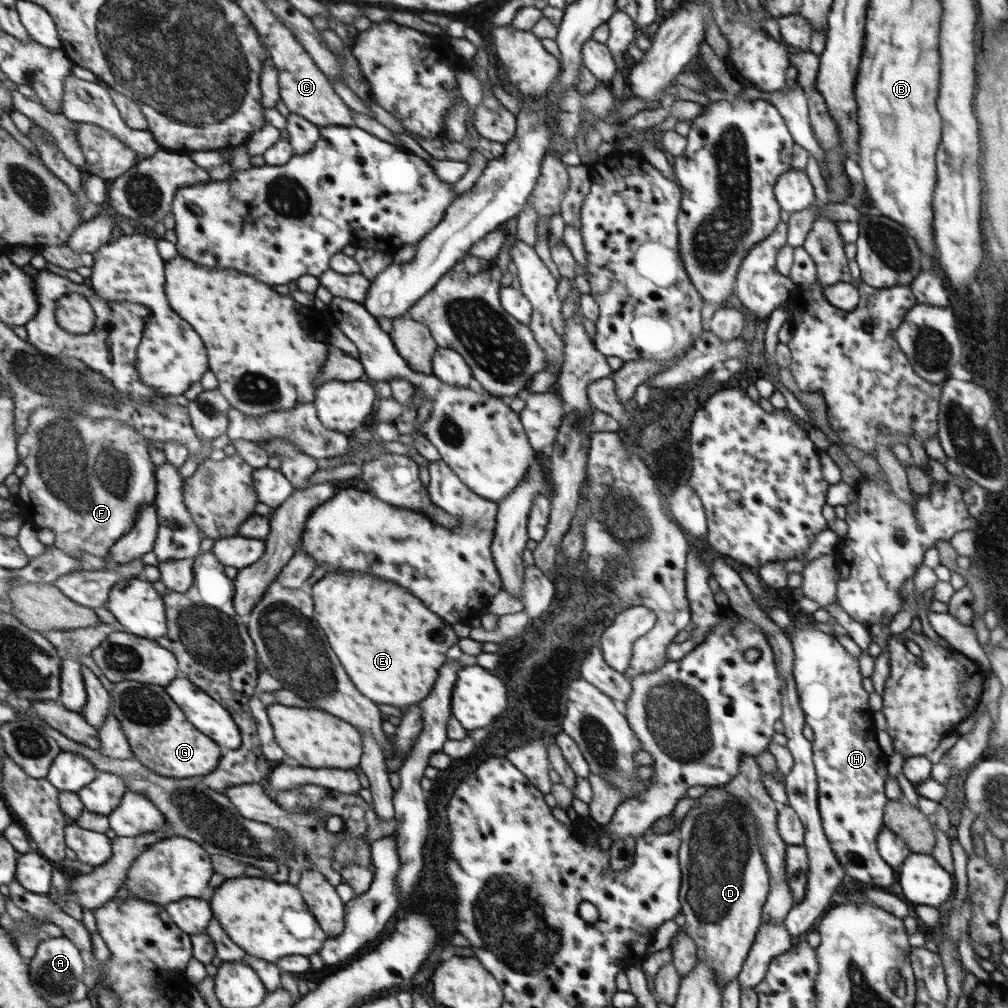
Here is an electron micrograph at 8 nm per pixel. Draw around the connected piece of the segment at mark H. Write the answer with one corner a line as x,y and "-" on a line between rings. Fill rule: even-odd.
807,624
807,626
809,627
803,627
802,629
792,628
788,634
788,639
790,640
794,654
792,675
794,683
796,684
796,693
798,694
800,707
804,714
804,724
808,724
812,730
812,739
809,742
812,747
812,764
817,782
816,799
819,820
826,839
829,842
829,846
835,854
835,858
842,866
843,873
856,882
871,884
871,886
883,886
883,890
885,890
887,886
891,886
891,884
895,882
895,880
893,880
893,870
891,870
891,866
887,866
886,861
882,859
877,849
877,836
879,832
881,832
881,828
885,825
883,816
885,815
887,800
884,795
884,783
885,777
887,777
887,770
885,770
887,758
885,758
885,754
879,750
879,746
877,746
877,742
875,742
875,730
873,730
873,722
871,722
871,710
869,710
869,706
867,706
867,692
861,688
861,674
859,674
859,670
857,670
857,662
855,662
855,659
848,652
845,652
845,649
840,644
837,644
835,638
831,638
831,636
827,636
827,634
823,634
823,632
811,630
810,624

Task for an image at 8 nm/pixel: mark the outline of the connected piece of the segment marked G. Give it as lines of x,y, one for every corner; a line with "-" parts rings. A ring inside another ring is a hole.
123,681
116,683
110,695
112,696
111,713
118,716
121,721
127,738
131,740
133,752
141,764
149,766
157,774
183,779
205,778
219,767
225,750
221,750
215,740
199,732
187,720
183,710
167,694
166,687
137,681
-
131,724
135,724
137,734
131,734

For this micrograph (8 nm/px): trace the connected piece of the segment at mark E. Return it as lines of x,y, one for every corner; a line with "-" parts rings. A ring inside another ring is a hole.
342,570
328,572
312,585
315,601
315,618
331,640
331,646
339,654
347,674
355,680
355,688
375,704
388,704
395,708
417,705
426,698
436,682
437,668
445,662
445,650
455,642
451,626
439,616
429,612
415,596
391,582
379,582
367,574

